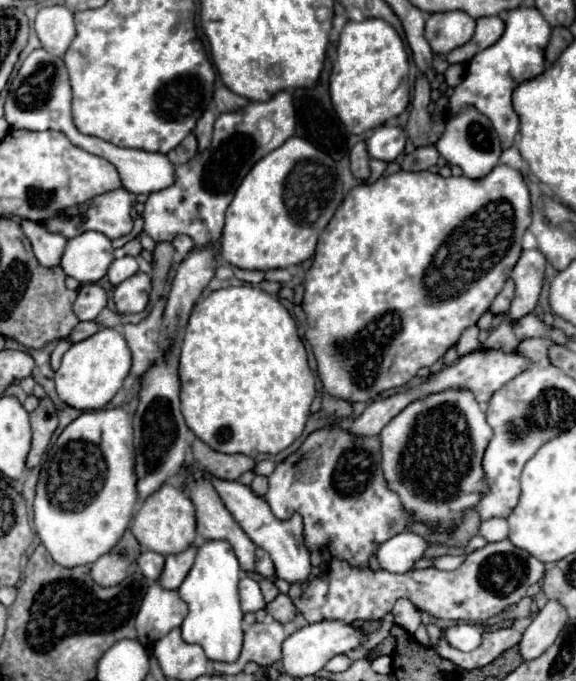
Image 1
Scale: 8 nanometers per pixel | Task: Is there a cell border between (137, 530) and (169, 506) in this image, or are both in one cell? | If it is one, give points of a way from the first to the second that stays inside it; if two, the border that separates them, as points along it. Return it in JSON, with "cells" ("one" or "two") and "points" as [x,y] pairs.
{"cells":"one","points":[[153,516]]}

